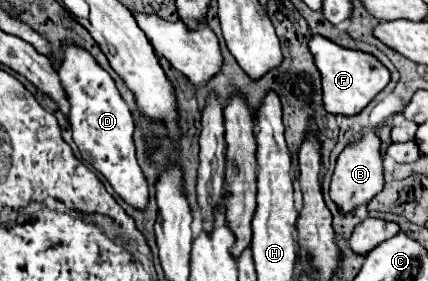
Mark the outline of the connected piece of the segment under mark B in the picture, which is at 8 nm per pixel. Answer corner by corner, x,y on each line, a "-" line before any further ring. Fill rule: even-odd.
372,132
354,144
346,146
344,152
338,156
336,170
332,176
332,186
330,186
330,198
338,206
342,214
350,214
360,206
366,206
384,186
384,168
382,168
382,158
380,158
380,140

